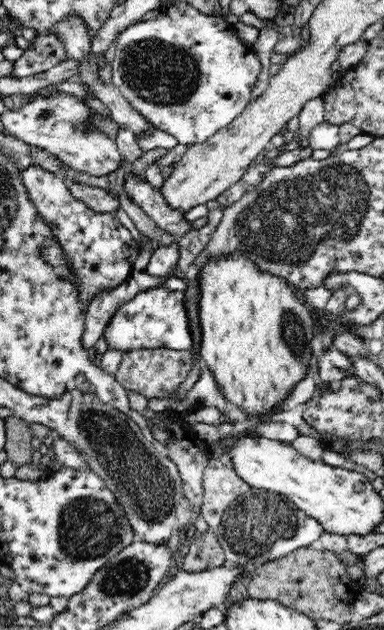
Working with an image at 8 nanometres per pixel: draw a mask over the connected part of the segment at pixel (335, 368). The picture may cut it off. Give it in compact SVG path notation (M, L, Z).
M339 349L322 350L318 357L321 382L331 390L338 390L340 382L348 377L355 376L355 368L351 358L343 354Z

